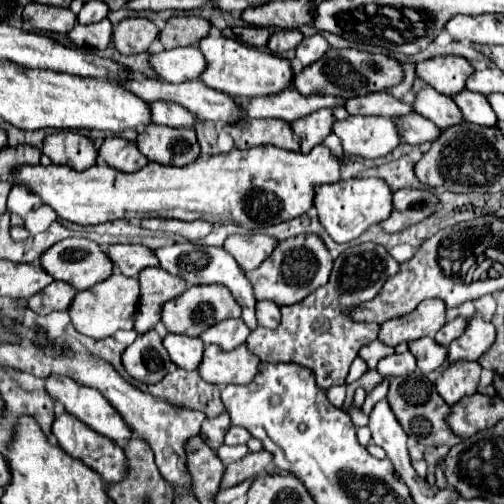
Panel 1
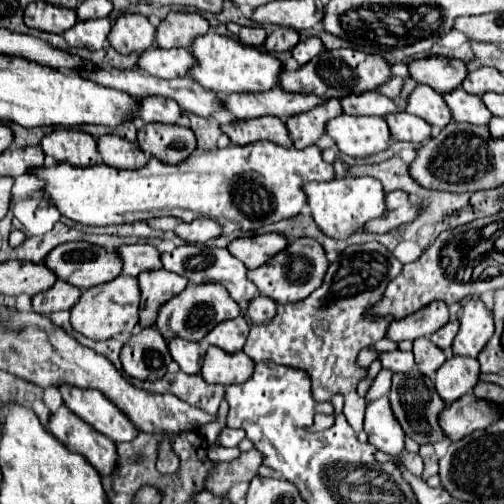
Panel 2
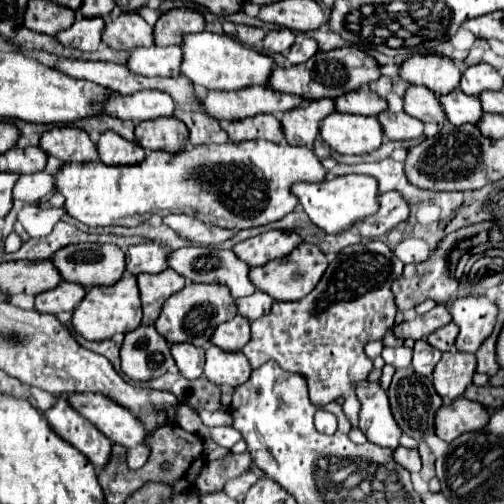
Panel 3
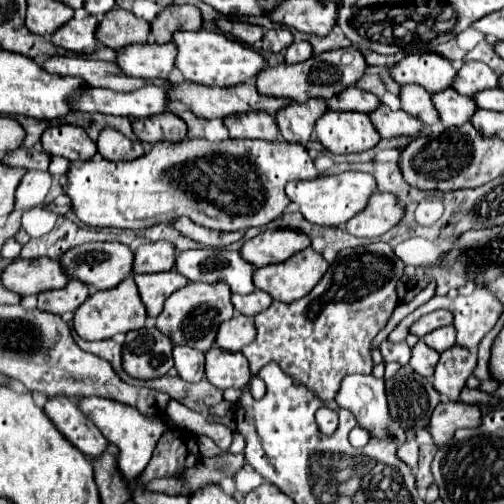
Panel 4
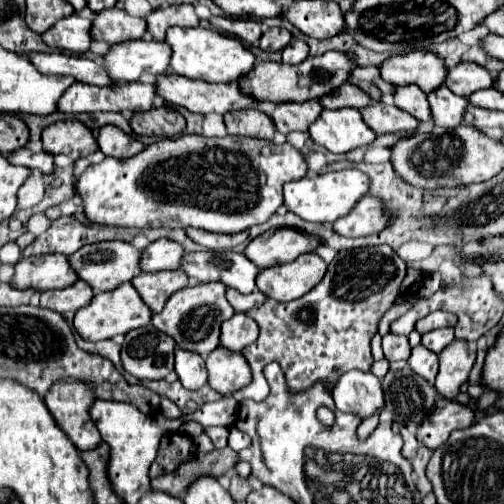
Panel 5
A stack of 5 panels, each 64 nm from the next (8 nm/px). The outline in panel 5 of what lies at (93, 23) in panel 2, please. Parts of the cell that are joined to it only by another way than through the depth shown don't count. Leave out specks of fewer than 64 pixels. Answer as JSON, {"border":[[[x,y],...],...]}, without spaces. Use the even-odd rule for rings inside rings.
{"border":[[[72,14],[64,20],[58,20],[54,28],[42,34],[42,38],[52,48],[62,48],[74,54],[84,54],[90,50],[90,44],[92,44],[90,28],[92,28],[92,20]]]}

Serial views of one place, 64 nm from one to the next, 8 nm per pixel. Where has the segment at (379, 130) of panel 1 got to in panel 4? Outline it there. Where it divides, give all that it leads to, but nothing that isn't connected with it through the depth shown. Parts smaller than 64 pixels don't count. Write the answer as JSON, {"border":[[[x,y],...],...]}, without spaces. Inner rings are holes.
{"border":[[[328,110],[318,122],[316,122],[316,136],[332,154],[354,154],[374,148],[380,142],[378,130],[372,126],[372,120],[368,114],[362,112],[332,112]]]}

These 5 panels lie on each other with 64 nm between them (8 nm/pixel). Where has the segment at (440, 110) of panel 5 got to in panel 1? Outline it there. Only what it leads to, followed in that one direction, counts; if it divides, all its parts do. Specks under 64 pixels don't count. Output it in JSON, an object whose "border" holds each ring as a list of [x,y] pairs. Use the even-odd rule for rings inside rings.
{"border":[[[464,90],[464,92],[456,94],[452,100],[464,112],[466,122],[474,122],[474,124],[480,124],[480,126],[496,126],[498,118],[496,118],[496,112],[490,108],[486,96]]]}

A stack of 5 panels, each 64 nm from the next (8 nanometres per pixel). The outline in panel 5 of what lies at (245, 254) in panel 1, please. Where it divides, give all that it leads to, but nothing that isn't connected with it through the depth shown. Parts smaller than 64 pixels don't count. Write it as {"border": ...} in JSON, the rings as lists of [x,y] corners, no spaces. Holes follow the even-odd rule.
{"border":[[[280,228],[280,230],[268,230],[260,236],[256,236],[244,250],[248,260],[252,260],[258,268],[268,268],[284,262],[292,262],[298,258],[298,254],[312,252],[318,246],[318,238],[294,230],[294,228]]]}

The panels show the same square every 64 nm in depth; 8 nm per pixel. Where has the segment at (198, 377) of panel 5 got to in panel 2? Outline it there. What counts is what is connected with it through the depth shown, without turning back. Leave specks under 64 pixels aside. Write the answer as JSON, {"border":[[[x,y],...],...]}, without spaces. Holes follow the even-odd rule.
{"border":[[[172,338],[168,342],[168,350],[174,358],[174,362],[184,370],[186,374],[198,374],[204,360],[204,350],[198,342],[190,342],[184,338]]]}

